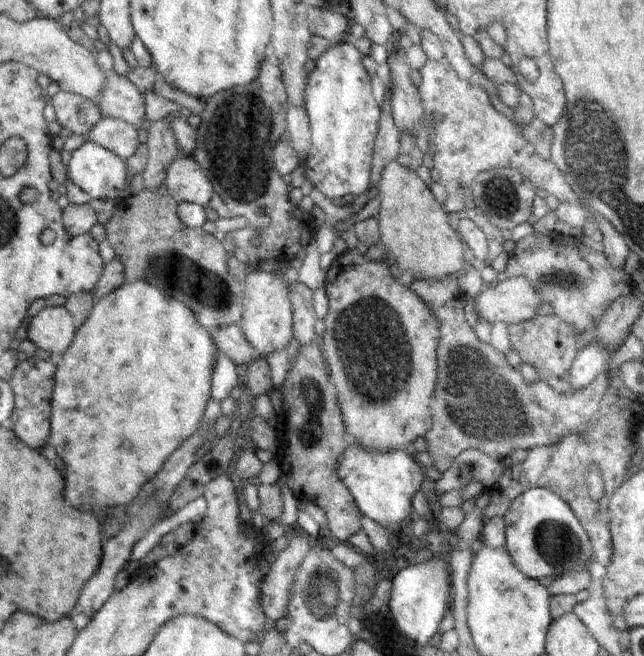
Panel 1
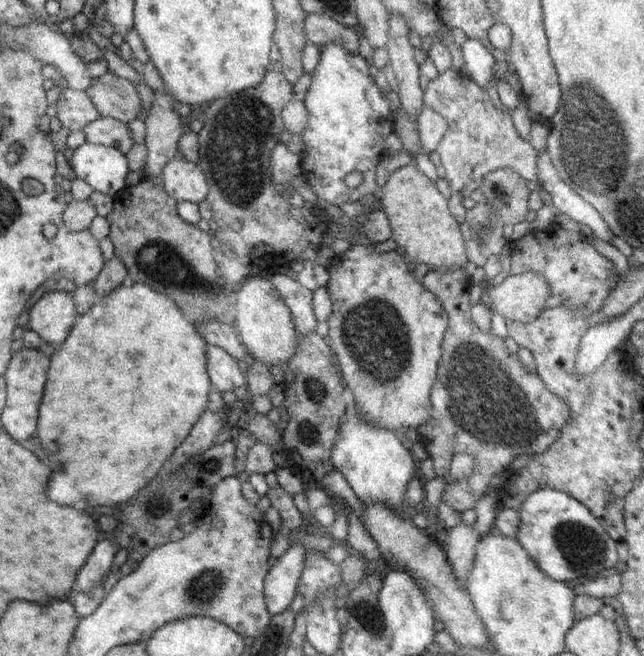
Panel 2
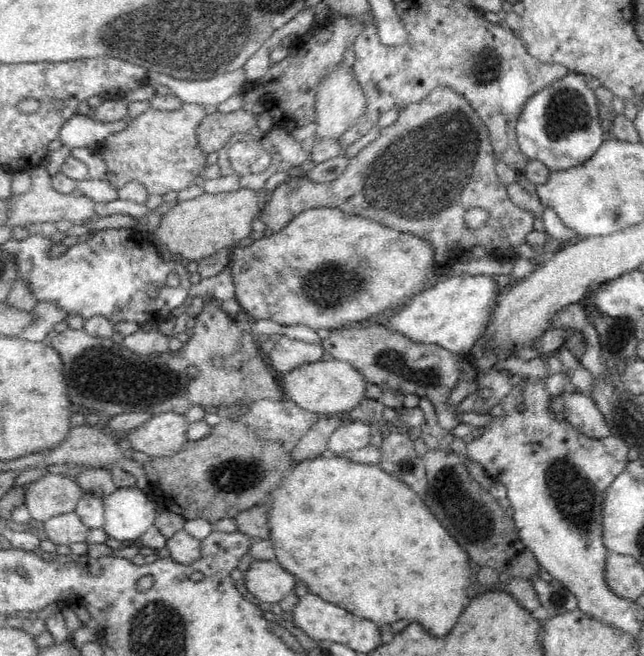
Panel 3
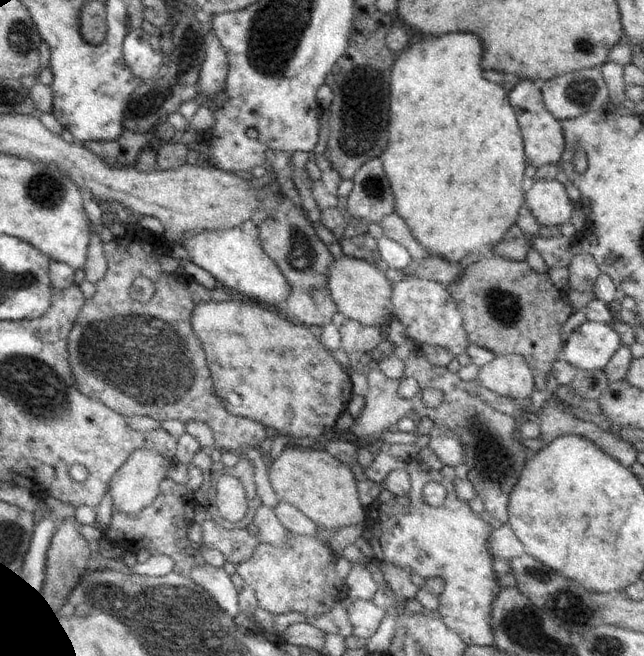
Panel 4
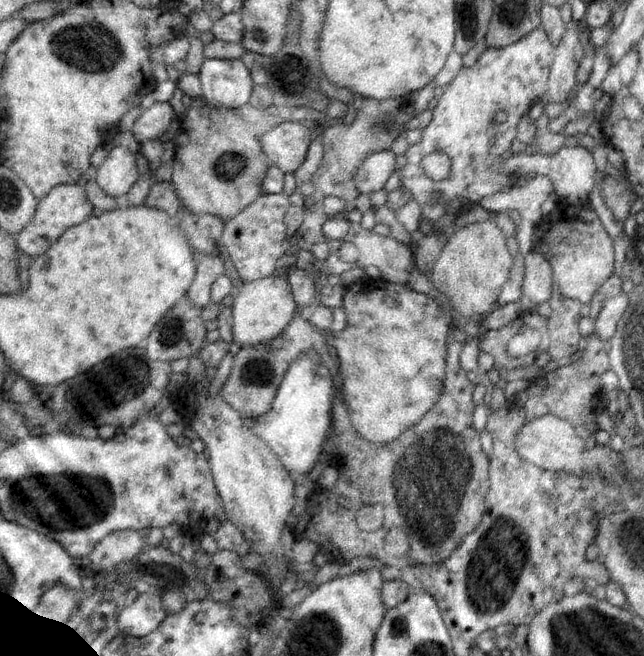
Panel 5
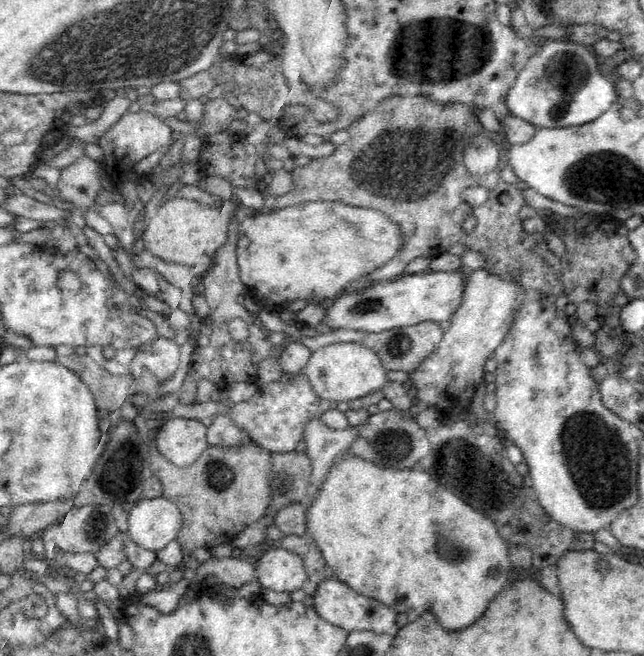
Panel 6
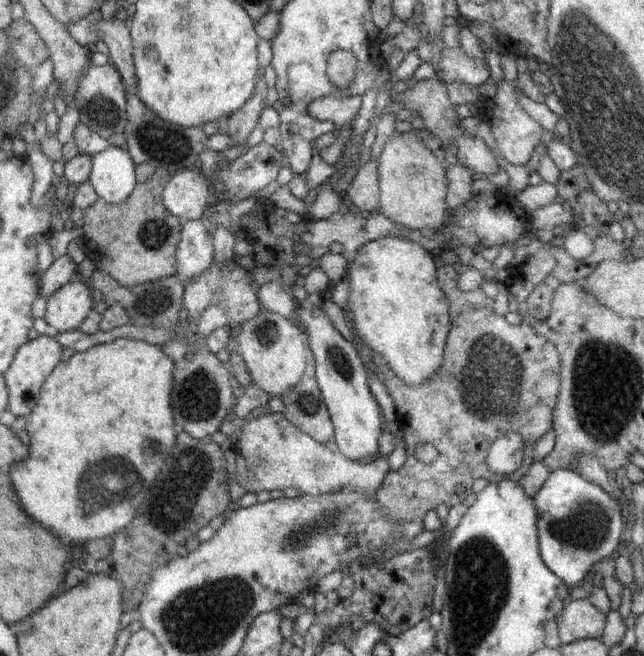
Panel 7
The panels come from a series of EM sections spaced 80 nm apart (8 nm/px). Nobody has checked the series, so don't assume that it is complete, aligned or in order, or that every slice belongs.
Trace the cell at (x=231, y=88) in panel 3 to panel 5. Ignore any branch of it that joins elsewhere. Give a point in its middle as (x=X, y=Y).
(x=611, y=313)

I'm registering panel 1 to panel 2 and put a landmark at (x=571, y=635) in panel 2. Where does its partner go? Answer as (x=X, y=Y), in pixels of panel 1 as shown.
(x=551, y=633)

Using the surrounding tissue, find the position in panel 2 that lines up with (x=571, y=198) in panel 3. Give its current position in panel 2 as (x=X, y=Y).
(x=497, y=552)

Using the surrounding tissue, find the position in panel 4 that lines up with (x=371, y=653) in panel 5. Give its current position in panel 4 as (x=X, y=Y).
(x=14, y=238)

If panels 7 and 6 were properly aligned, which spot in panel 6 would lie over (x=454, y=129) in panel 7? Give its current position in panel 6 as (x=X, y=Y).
(x=134, y=187)

